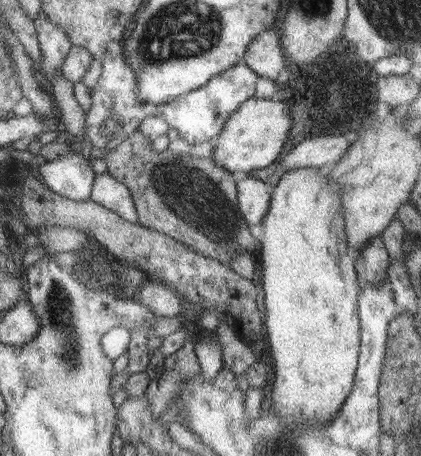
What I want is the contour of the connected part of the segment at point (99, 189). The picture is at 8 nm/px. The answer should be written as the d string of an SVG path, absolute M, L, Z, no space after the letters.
M107 171L103 174L95 174L90 201L114 211L132 223L139 223L137 209L128 186L116 180Z

